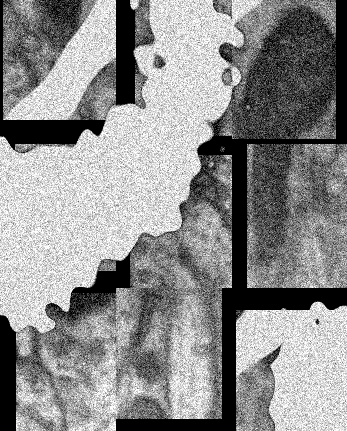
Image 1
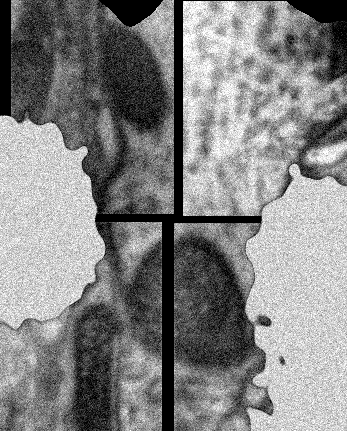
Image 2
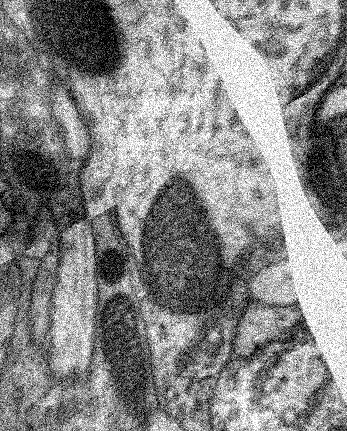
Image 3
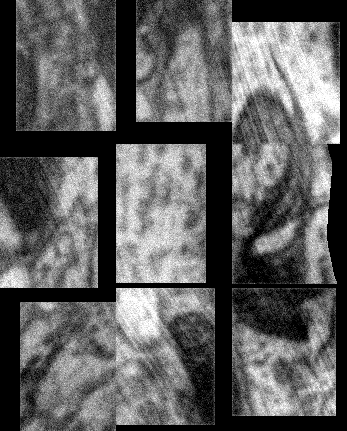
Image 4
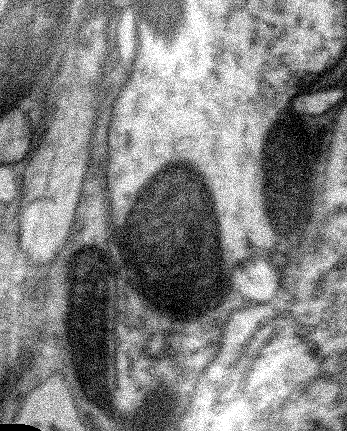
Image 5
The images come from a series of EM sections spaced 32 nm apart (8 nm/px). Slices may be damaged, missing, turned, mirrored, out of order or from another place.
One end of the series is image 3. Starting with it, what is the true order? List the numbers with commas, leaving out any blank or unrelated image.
3, 1, 4, 2, 5

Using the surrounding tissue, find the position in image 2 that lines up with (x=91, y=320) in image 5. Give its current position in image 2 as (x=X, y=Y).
(x=96, y=386)

